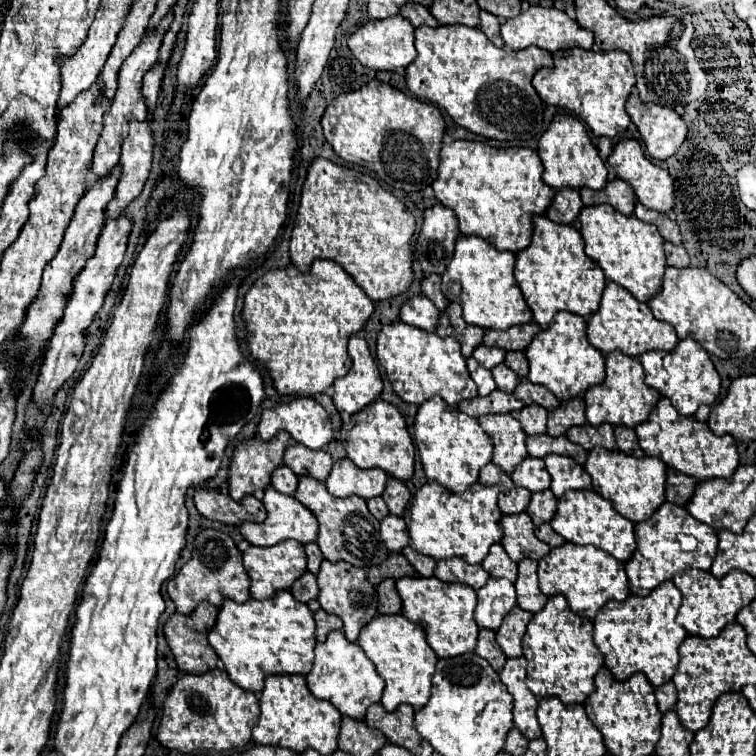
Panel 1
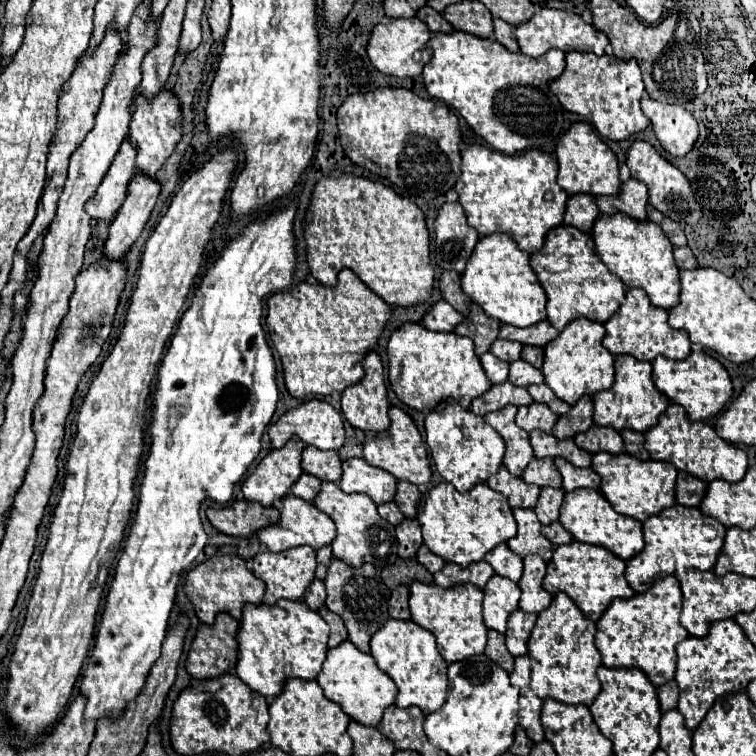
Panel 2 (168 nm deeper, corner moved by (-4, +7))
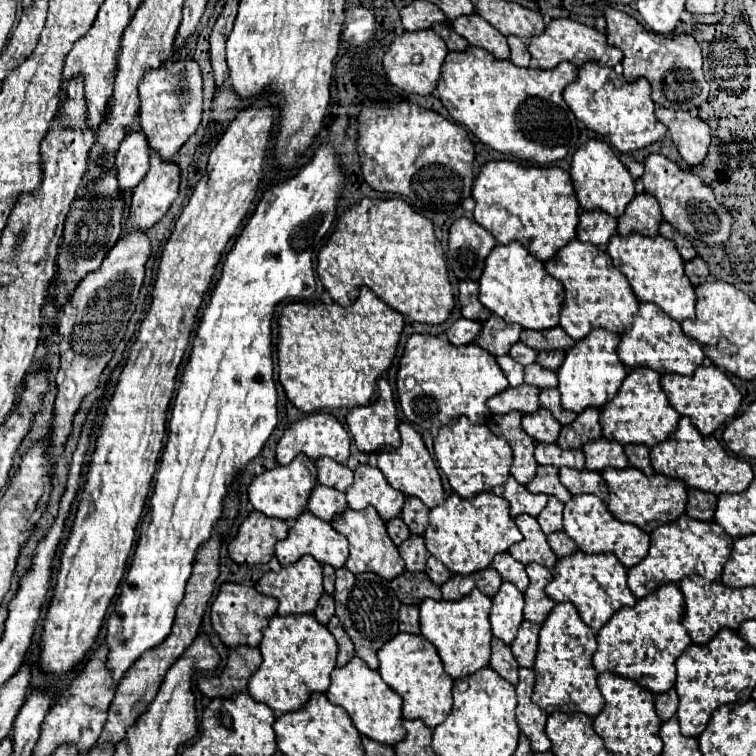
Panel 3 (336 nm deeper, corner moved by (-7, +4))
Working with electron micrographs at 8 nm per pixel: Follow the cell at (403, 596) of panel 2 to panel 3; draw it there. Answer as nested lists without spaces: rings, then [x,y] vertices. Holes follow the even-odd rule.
[[[411,604],[411,606],[401,606],[399,610],[399,630],[401,632],[409,632],[409,634],[421,634],[419,632],[419,606]]]

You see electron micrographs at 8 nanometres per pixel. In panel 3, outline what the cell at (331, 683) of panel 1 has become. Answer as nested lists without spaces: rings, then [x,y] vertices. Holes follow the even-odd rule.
[[[355,656],[347,666],[333,670],[327,698],[331,704],[343,706],[347,710],[347,714],[353,720],[353,726],[363,736],[367,736],[379,744],[385,744],[385,746],[395,746],[397,742],[401,742],[405,738],[403,712],[401,712],[403,698],[395,690],[391,690],[383,682],[379,672],[371,670],[361,658]]]

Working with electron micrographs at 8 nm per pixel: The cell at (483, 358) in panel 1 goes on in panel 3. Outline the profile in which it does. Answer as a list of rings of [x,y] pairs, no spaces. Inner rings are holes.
[[[517,342],[517,344],[513,344],[513,346],[511,346],[511,350],[509,350],[509,356],[511,356],[513,360],[517,360],[519,364],[527,366],[527,364],[533,364],[533,362],[535,362],[535,358],[537,358],[537,352],[535,352],[533,348],[525,346],[523,342]]]

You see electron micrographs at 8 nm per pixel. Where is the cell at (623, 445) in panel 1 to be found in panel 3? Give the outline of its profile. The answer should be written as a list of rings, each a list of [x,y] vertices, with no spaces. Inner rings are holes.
[[[625,446],[625,454],[629,458],[629,464],[637,470],[641,470],[645,476],[651,476],[655,470],[651,468],[651,460],[649,460],[649,446]]]

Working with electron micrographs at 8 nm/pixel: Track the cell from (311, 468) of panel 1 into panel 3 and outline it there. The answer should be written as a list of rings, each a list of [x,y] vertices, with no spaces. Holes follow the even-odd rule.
[[[321,458],[315,462],[315,466],[317,466],[319,484],[323,484],[323,486],[345,492],[353,484],[353,470],[349,470],[343,464],[333,462],[331,458]]]

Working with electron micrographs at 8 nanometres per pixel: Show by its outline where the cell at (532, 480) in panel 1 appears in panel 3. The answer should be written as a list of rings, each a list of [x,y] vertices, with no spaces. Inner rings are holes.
[[[539,466],[537,476],[527,484],[527,490],[533,494],[557,496],[561,502],[569,502],[573,498],[571,492],[559,482],[559,468],[553,466]]]

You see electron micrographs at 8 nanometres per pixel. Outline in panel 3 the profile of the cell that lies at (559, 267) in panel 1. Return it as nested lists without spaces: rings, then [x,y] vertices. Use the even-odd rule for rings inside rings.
[[[573,240],[563,246],[549,262],[545,262],[545,268],[565,286],[561,328],[573,340],[585,338],[593,328],[605,328],[623,334],[633,324],[639,300],[633,294],[627,278],[621,276],[617,268],[613,268],[611,258],[603,248]]]

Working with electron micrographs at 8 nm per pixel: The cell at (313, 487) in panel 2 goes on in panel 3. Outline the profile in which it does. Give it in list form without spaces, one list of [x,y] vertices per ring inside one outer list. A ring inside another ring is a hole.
[[[319,484],[311,492],[309,508],[307,510],[311,514],[315,514],[317,518],[325,520],[325,522],[333,522],[333,518],[337,518],[339,514],[343,514],[345,508],[347,508],[347,500],[345,500],[345,494],[343,492]]]

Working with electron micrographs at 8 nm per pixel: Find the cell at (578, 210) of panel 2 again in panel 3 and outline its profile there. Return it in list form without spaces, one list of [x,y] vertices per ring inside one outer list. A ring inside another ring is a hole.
[[[601,210],[583,212],[577,228],[577,240],[595,246],[607,246],[609,238],[617,236],[617,220]]]

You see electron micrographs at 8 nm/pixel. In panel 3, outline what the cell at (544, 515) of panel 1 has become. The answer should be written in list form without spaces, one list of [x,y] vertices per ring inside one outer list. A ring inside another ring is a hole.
[[[549,496],[549,504],[541,510],[541,514],[537,516],[539,524],[541,524],[541,530],[545,534],[551,534],[551,532],[557,532],[557,530],[563,530],[563,502],[555,496]]]

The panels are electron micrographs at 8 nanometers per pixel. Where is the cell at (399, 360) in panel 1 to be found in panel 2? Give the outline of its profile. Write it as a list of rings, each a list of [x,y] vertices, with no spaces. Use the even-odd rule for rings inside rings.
[[[402,323],[388,339],[388,369],[390,385],[398,399],[416,411],[428,413],[446,397],[452,397],[462,407],[468,407],[474,397],[492,387],[482,371],[480,359],[474,353],[472,339],[456,333],[436,333],[420,323]]]

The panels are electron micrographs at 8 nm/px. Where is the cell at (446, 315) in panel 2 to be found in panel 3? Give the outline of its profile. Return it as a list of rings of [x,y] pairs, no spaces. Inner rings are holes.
[[[459,318],[449,330],[447,330],[447,338],[451,344],[461,346],[461,344],[471,344],[477,334],[481,332],[481,324],[467,320],[467,318]]]

